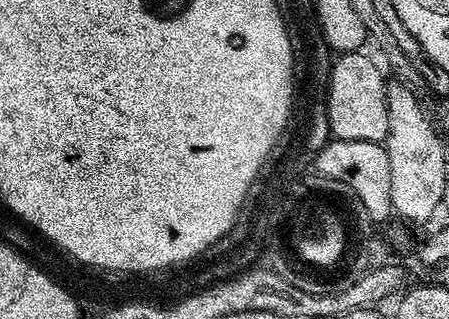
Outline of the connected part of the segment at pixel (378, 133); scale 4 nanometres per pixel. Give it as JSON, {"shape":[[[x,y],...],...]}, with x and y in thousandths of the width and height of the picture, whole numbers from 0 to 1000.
{"shape":[[[773,163],[739,191],[728,260],[728,348],[735,417],[753,439],[851,448],[866,417],[866,361],[857,329],[862,251],[835,219],[808,163]]]}

